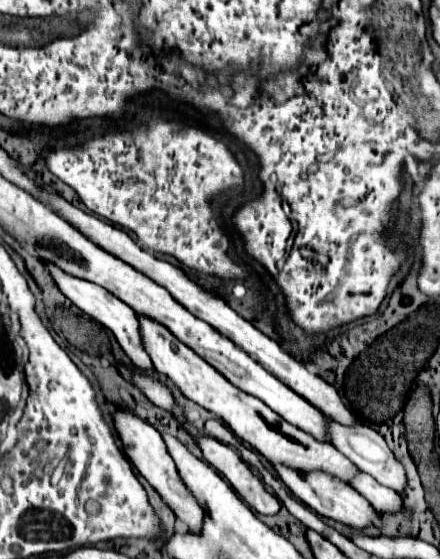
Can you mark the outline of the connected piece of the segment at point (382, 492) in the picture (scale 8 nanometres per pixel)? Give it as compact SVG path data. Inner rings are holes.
M358 471L352 479L350 479L350 487L354 487L362 497L366 497L370 501L370 505L376 511L398 511L402 507L402 499L396 491L380 485L376 479L372 479L372 475Z

